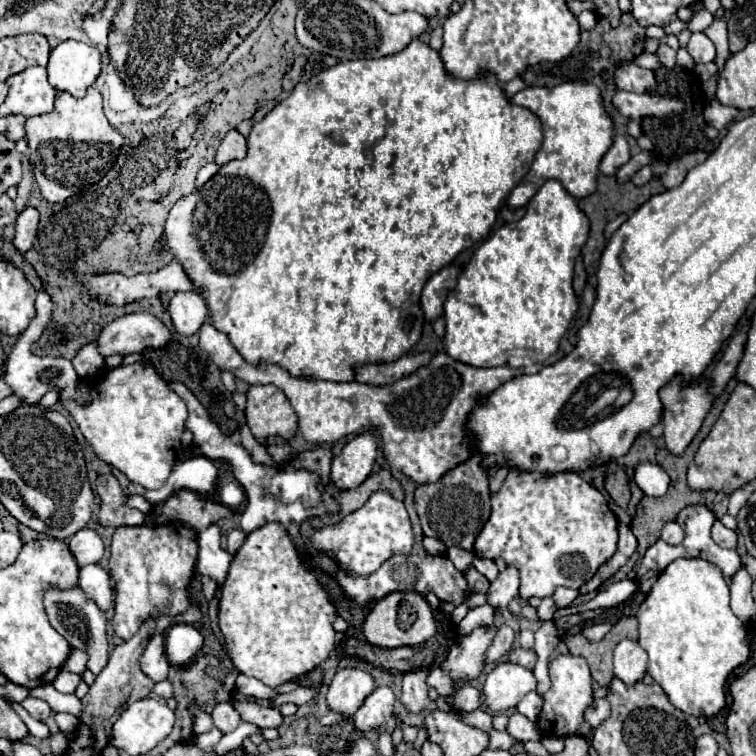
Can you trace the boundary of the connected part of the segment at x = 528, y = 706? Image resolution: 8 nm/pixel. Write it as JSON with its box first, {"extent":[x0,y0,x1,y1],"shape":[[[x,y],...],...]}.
{"extent":[516,691,544,721],"shape":[[[530,691],[530,693],[518,703],[516,711],[522,713],[522,715],[526,715],[530,721],[536,721],[536,717],[538,717],[538,713],[540,713],[540,709],[542,709],[542,703],[544,703],[544,699],[542,699],[536,691]]]}

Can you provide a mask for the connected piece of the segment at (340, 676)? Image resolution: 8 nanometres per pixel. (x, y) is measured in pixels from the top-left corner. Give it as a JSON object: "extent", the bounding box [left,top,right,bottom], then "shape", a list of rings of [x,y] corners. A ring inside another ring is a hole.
{"extent":[326,669,374,717],"shape":[[[342,669],[334,675],[326,701],[330,711],[336,711],[344,717],[352,717],[356,709],[364,703],[364,697],[372,693],[374,679],[360,669]]]}

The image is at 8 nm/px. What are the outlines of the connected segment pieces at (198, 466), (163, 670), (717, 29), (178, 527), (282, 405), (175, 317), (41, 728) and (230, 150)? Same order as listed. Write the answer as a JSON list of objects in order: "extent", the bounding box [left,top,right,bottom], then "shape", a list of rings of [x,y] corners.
[{"extent":[130,457,218,505],"shape":[[[190,457],[184,461],[176,461],[172,465],[172,473],[168,481],[160,489],[144,489],[140,485],[130,483],[130,493],[138,493],[146,497],[152,505],[166,501],[174,491],[190,489],[198,495],[212,495],[218,483],[218,469],[208,457]]]},{"extent":[140,635,170,683],"shape":[[[154,635],[140,659],[140,667],[142,671],[154,681],[160,683],[168,677],[168,669],[170,669],[170,661],[164,653],[164,635]]]},{"extent":[704,13,730,69],"shape":[[[728,13],[722,17],[722,19],[716,19],[704,33],[710,37],[710,41],[716,45],[716,61],[718,61],[718,67],[722,69],[726,57],[730,55],[728,51],[728,37],[726,37],[726,21],[728,21]]]},{"extent":[110,521,198,641],"shape":[[[180,521],[120,527],[112,537],[110,553],[110,577],[114,579],[116,591],[112,627],[118,637],[126,641],[138,633],[146,619],[180,615],[190,607],[188,585],[198,559],[198,533],[192,527]]]},{"extent":[246,385,298,443],"shape":[[[252,385],[248,389],[248,403],[246,403],[246,421],[248,427],[252,431],[252,435],[256,437],[258,443],[266,443],[270,437],[280,437],[284,441],[292,441],[296,431],[298,431],[298,417],[294,413],[294,409],[290,407],[286,395],[276,389],[274,385]]]},{"extent":[168,291,208,337],"shape":[[[184,291],[184,293],[174,293],[174,297],[170,299],[170,305],[168,305],[168,313],[172,317],[174,329],[180,335],[190,337],[190,335],[198,333],[200,325],[206,321],[208,307],[198,293]]]},{"extent":[10,703,50,739],"shape":[[[10,703],[10,705],[12,705],[22,721],[24,721],[31,735],[40,739],[46,739],[50,736],[50,731],[48,730],[48,727],[42,721],[38,721],[31,717],[30,714],[25,709],[23,709],[21,704]]]},{"extent":[216,131,246,165],"shape":[[[228,131],[226,137],[222,139],[220,147],[218,147],[218,153],[216,153],[216,163],[218,165],[224,165],[232,159],[244,159],[246,157],[246,139],[236,131]]]}]

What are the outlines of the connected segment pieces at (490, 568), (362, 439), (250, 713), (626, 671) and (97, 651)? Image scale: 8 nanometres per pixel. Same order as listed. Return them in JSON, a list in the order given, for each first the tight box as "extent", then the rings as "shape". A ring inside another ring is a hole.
[{"extent":[472,557,498,581],"shape":[[[474,557],[474,563],[472,563],[488,581],[494,581],[498,577],[498,567],[494,561],[484,561],[480,557]]]},{"extent":[330,433,376,491],"shape":[[[368,433],[358,435],[350,443],[346,443],[346,447],[338,457],[334,457],[330,471],[332,483],[342,491],[356,489],[360,483],[368,479],[374,459],[376,459],[376,441],[372,439],[372,435]]]},{"extent":[234,699,284,729],"shape":[[[234,699],[234,705],[246,723],[254,723],[262,729],[264,727],[280,727],[284,721],[284,717],[278,709],[264,709],[260,705],[248,705],[248,703],[236,701],[236,699]]]},{"extent":[614,639,648,685],"shape":[[[624,639],[614,649],[614,675],[622,679],[626,685],[634,685],[646,675],[648,655],[636,641]]]},{"extent":[44,587,108,675],"shape":[[[48,587],[44,591],[44,609],[48,613],[50,625],[72,645],[78,649],[84,649],[88,653],[88,669],[98,675],[108,663],[108,641],[106,641],[106,615],[96,609],[94,601],[88,601],[84,597],[84,591],[80,587],[72,589],[56,589]]]}]

